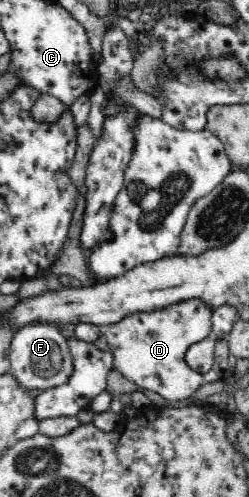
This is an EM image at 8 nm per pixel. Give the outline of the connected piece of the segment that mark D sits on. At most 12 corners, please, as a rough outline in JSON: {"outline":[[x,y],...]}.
{"outline":[[187,299],[99,326],[114,369],[181,401],[226,379],[229,341],[207,373],[187,365],[213,336],[205,301]]}

